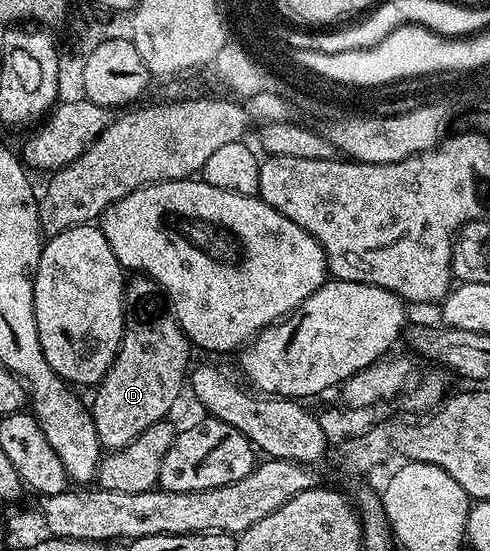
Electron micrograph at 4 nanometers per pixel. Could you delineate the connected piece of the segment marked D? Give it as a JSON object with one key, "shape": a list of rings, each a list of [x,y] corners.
{"shape":[[[134,276],[125,283],[126,327],[112,368],[102,377],[89,407],[103,451],[119,450],[136,440],[152,424],[163,421],[188,382],[192,343],[180,324],[162,315],[164,295],[151,278]]]}

